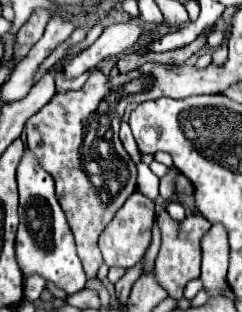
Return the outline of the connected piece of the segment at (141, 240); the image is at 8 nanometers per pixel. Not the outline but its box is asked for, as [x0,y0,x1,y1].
[98,191,154,269]

